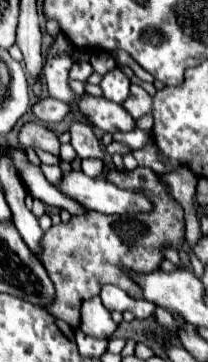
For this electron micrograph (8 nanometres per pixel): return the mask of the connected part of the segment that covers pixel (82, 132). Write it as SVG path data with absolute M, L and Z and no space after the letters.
M71 122L69 134L71 134L71 146L75 148L79 158L103 158L103 150L99 146L99 140L93 134L89 124Z

